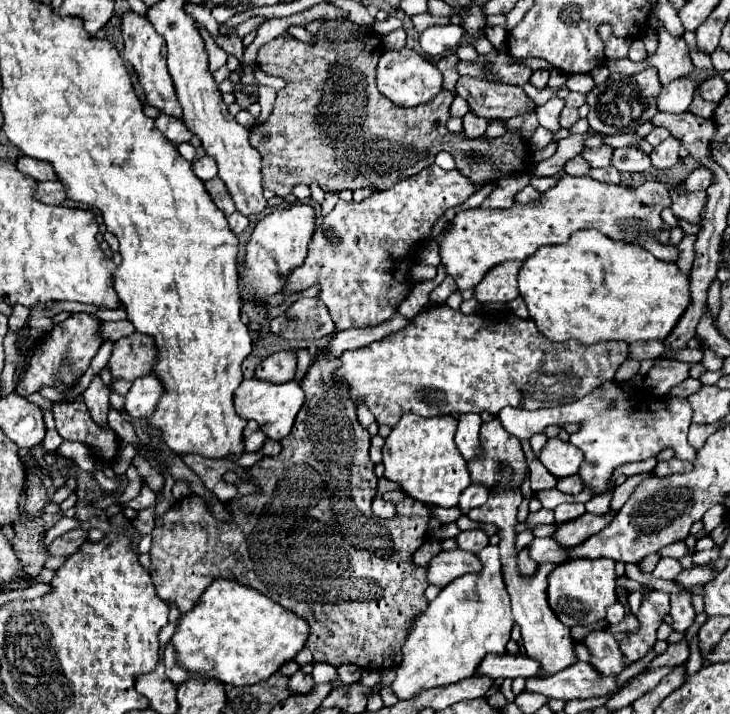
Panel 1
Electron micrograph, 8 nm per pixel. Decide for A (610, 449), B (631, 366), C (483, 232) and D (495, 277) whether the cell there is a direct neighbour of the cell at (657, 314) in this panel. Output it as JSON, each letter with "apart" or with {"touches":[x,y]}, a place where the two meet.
{"A":"apart","B":"apart","C":{"touches":[581,230]},"D":{"touches":[517,279]}}

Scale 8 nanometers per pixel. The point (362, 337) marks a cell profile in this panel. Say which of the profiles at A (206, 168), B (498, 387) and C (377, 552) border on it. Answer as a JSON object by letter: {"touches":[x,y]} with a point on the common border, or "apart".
{"A":"apart","B":{"touches":[375,340]},"C":{"touches":[329,355]}}

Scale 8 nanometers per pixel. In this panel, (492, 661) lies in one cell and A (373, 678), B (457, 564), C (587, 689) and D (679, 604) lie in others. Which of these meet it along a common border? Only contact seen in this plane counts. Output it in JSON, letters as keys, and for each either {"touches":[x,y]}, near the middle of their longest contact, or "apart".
{"A":"apart","B":"apart","C":{"touches":[534,676]},"D":"apart"}

